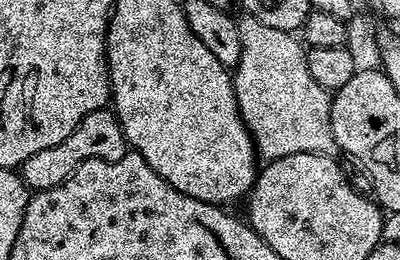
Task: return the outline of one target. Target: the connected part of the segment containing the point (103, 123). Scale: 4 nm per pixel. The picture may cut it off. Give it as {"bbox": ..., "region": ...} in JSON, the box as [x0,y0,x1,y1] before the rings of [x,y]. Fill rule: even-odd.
{"bbox":[18,110,129,192],"region":[[[115,110],[95,111],[86,113],[86,117],[82,117],[82,121],[78,121],[74,133],[70,133],[70,137],[58,141],[58,145],[50,145],[50,149],[42,149],[40,152],[34,153],[34,157],[26,157],[26,161],[18,168],[18,174],[24,184],[33,192],[45,191],[62,185],[62,181],[71,177],[78,169],[78,165],[82,165],[86,161],[91,159],[118,161],[118,157],[128,154],[129,150],[128,139],[124,135]]]}

